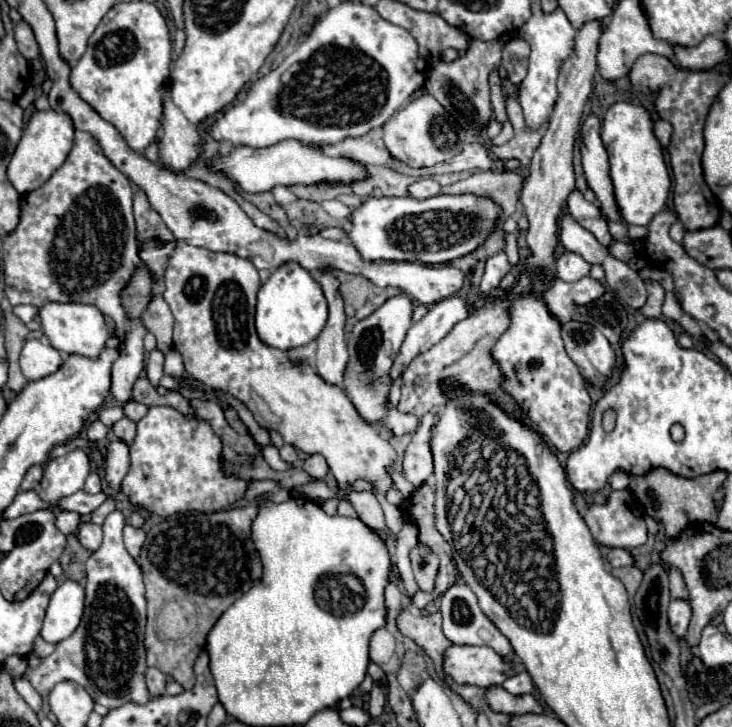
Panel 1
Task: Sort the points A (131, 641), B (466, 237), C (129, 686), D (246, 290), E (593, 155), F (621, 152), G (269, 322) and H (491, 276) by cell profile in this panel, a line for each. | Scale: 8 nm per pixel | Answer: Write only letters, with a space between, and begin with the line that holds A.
A C
B
D
E
F
G
H

